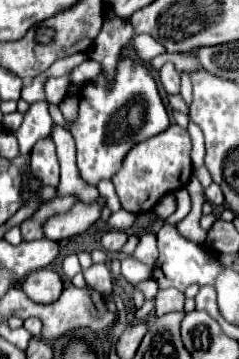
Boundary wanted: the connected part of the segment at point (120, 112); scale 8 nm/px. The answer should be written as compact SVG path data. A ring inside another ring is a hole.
M119 57L113 83L109 83L107 77L105 77L105 71L101 71L101 75L97 75L89 83L85 83L81 93L79 93L77 119L71 123L71 135L73 135L75 145L77 145L79 177L93 187L97 187L97 183L101 179L113 179L113 175L121 169L121 165L123 165L127 153L133 149L133 145L163 133L169 125L171 125L171 121L169 121L169 115L167 115L165 103L159 95L157 83L151 77L147 65L141 59L135 59L135 57Z

